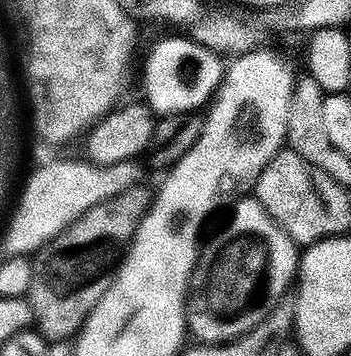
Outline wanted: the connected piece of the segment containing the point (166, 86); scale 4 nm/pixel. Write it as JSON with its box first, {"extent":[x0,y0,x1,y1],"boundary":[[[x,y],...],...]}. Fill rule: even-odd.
{"extent":[141,35,225,117],"boundary":[[[169,35],[159,40],[145,59],[145,72],[141,75],[144,102],[148,103],[157,117],[196,112],[217,94],[217,86],[225,75],[225,68],[222,56],[216,51],[196,43],[192,37],[185,36],[184,39],[181,35]]]}

